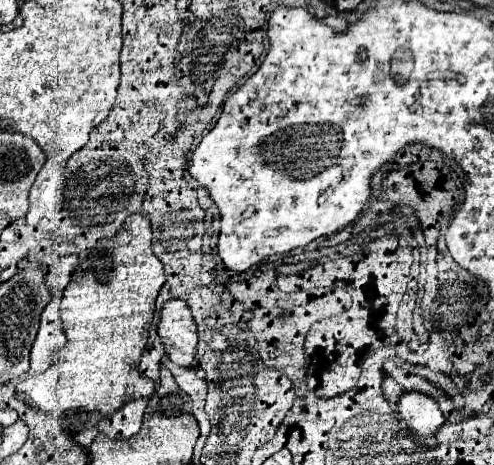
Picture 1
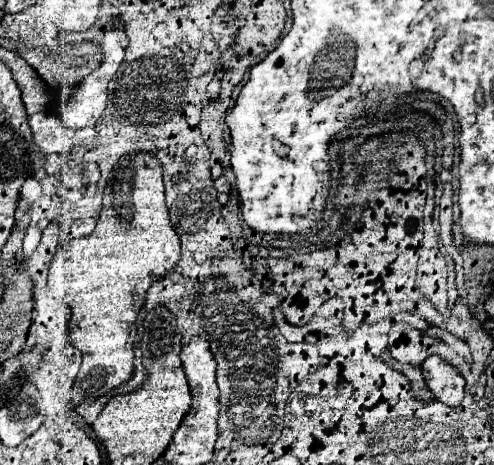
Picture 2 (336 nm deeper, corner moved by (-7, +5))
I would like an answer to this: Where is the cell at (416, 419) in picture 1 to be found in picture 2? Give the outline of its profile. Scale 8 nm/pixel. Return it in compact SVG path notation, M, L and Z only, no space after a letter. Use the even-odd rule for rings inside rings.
M432 354L424 360L422 372L436 400L440 400L446 406L458 406L462 402L466 382L458 368L442 360L438 354Z

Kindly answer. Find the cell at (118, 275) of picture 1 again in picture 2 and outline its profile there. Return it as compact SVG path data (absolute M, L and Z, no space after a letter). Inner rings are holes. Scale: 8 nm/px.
M130 152L124 154L104 188L104 206L100 210L96 228L92 234L70 240L64 256L68 264L68 306L72 312L70 336L72 344L82 352L82 366L72 388L72 402L92 402L104 396L108 390L124 384L134 372L134 350L132 342L136 336L136 316L142 308L148 286L162 278L166 272L172 272L180 258L180 240L170 224L170 214L164 202L164 184L162 184L162 166L150 152Z

